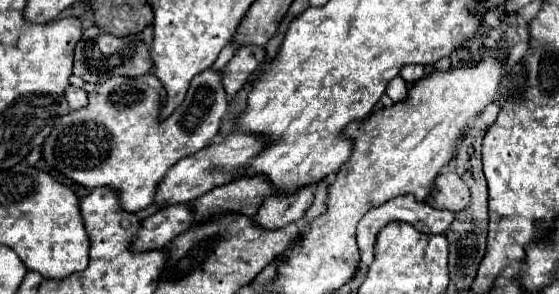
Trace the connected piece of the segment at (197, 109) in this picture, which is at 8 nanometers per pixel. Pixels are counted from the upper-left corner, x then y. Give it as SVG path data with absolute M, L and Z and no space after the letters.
M206 70L192 80L192 88L188 90L186 100L164 122L160 122L158 118L162 102L164 102L164 88L160 80L152 74L138 78L124 78L124 76L108 78L104 84L102 82L96 84L94 92L88 94L88 106L66 114L54 124L54 130L42 144L42 160L52 170L62 172L66 178L70 178L72 182L84 188L92 190L108 186L110 190L116 190L120 194L120 206L126 212L138 212L142 208L148 208L154 200L156 186L162 180L162 176L168 172L168 168L172 168L178 160L202 150L218 134L220 122L228 110L228 98L222 88L220 74L214 70Z

